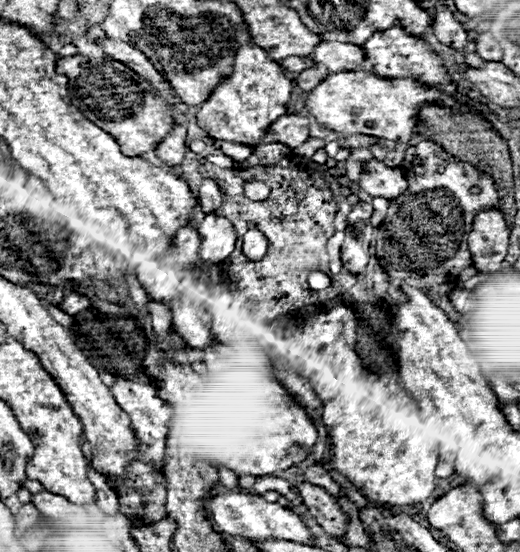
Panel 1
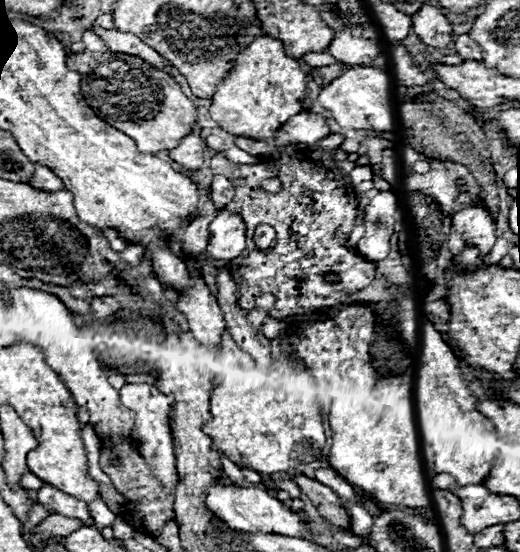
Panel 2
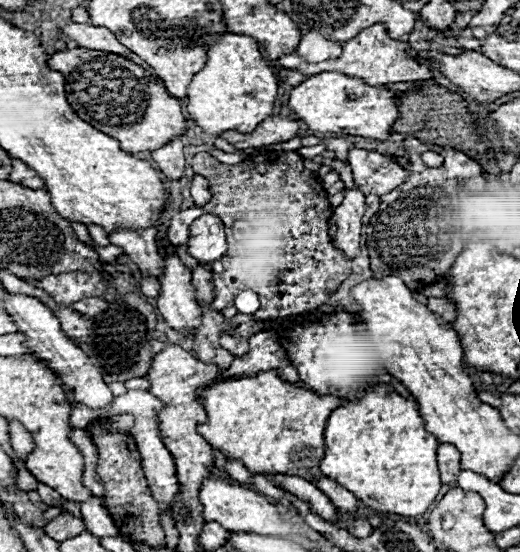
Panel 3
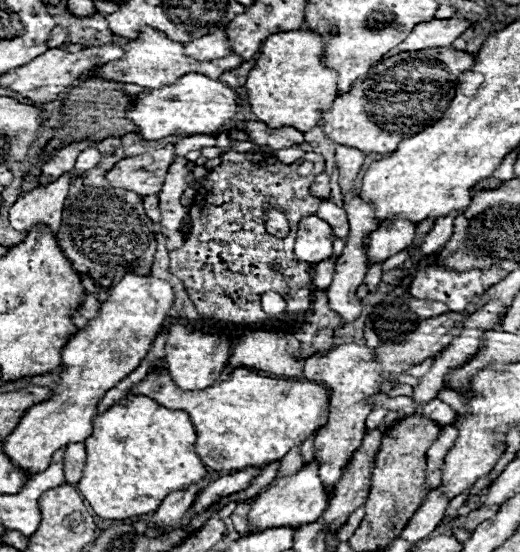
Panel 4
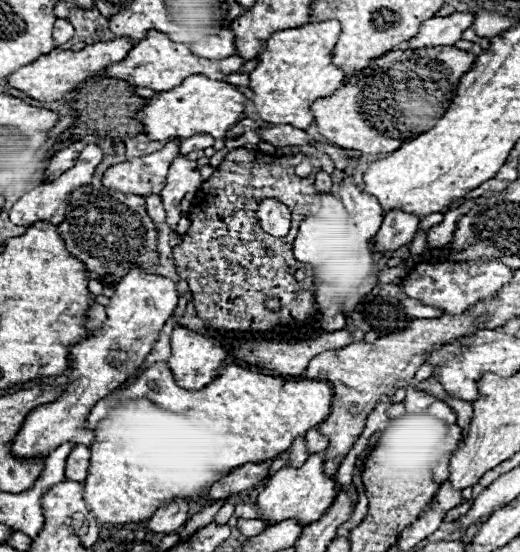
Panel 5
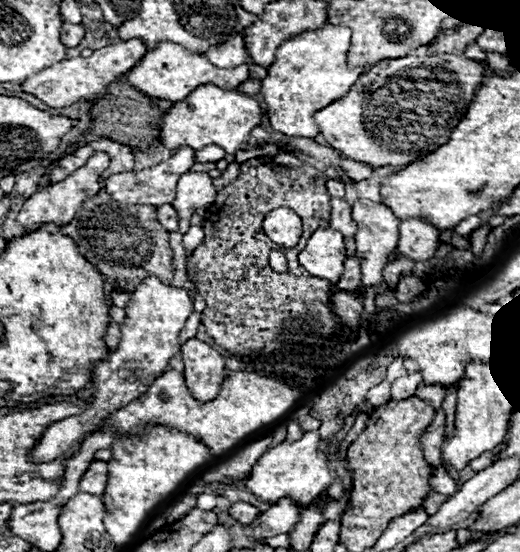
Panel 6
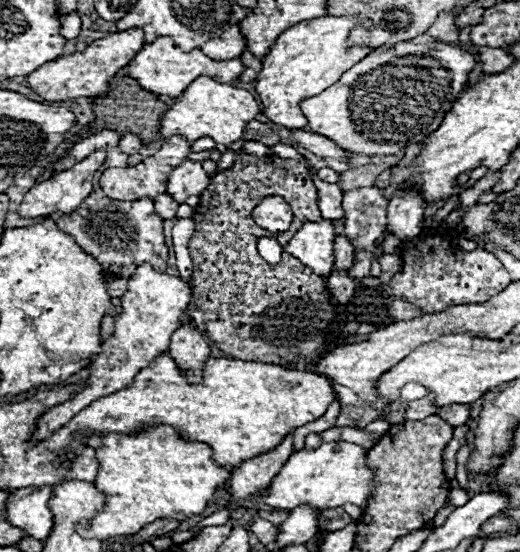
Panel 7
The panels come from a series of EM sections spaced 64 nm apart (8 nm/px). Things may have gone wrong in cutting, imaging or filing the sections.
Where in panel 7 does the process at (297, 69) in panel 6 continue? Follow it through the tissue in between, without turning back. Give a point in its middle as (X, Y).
(311, 56)

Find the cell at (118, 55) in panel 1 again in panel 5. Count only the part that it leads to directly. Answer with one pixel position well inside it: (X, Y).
(440, 31)

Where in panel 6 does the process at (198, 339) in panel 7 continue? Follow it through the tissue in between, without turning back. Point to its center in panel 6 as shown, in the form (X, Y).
(205, 369)

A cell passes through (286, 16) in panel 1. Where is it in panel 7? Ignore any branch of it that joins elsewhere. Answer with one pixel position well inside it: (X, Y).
(278, 11)

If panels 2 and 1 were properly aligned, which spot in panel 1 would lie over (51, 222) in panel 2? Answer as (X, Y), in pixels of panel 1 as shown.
(28, 216)

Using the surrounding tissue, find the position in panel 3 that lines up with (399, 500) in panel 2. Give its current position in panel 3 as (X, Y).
(393, 505)

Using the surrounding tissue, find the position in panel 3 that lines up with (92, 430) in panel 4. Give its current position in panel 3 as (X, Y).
(427, 430)

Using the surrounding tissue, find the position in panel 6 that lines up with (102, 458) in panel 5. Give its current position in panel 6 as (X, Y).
(116, 472)

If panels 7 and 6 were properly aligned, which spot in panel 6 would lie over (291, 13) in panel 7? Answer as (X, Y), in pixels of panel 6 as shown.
(298, 21)

